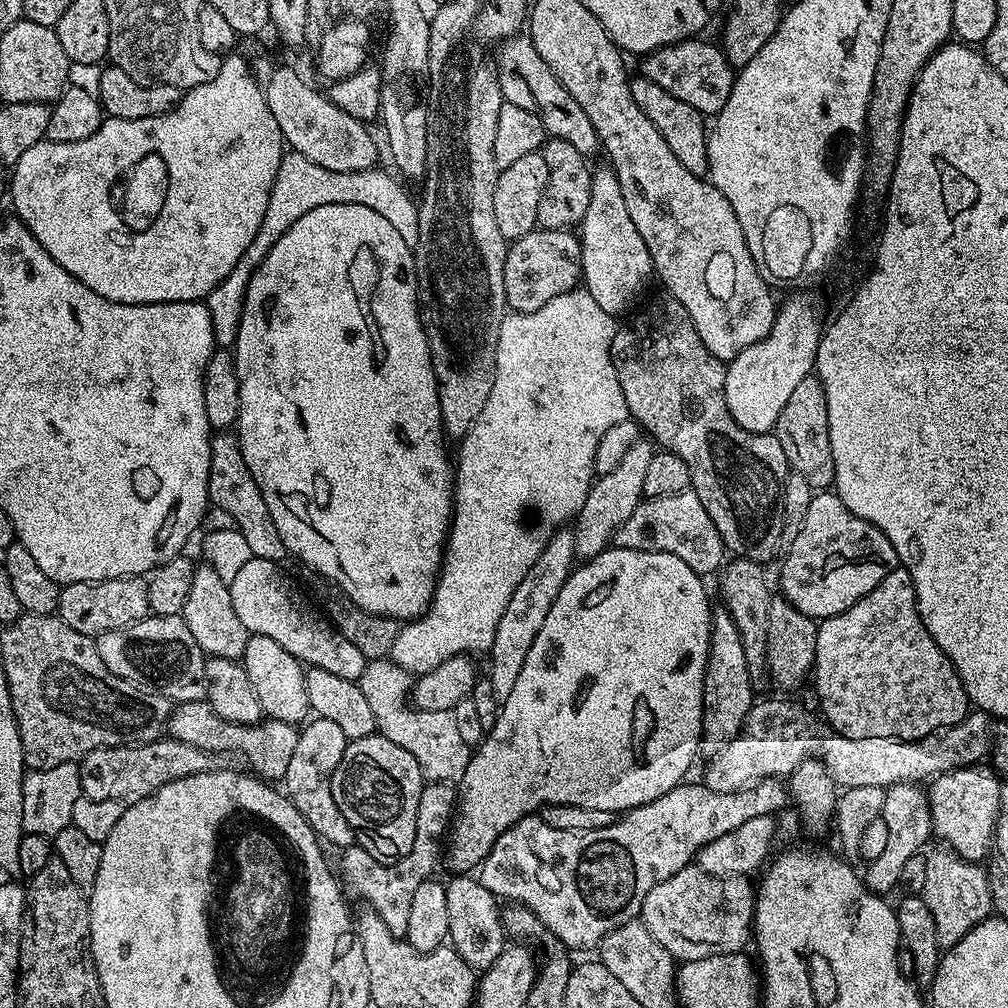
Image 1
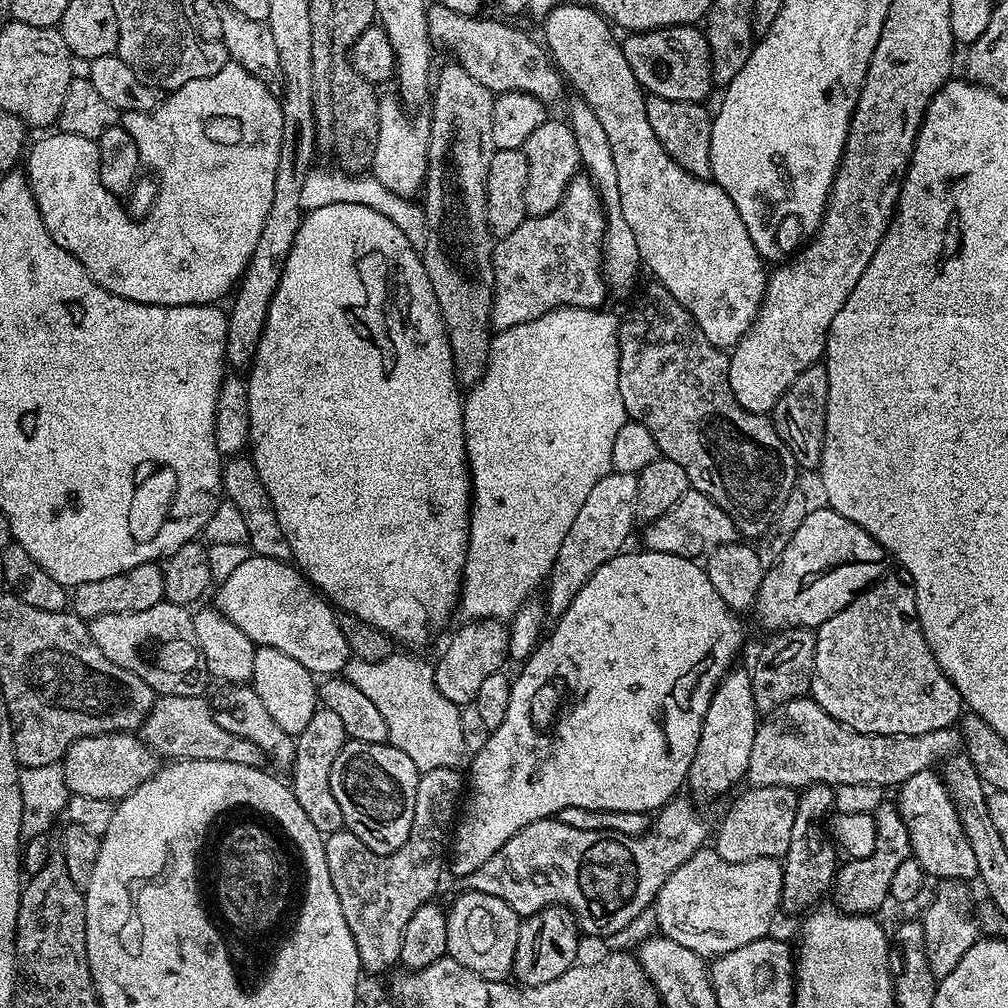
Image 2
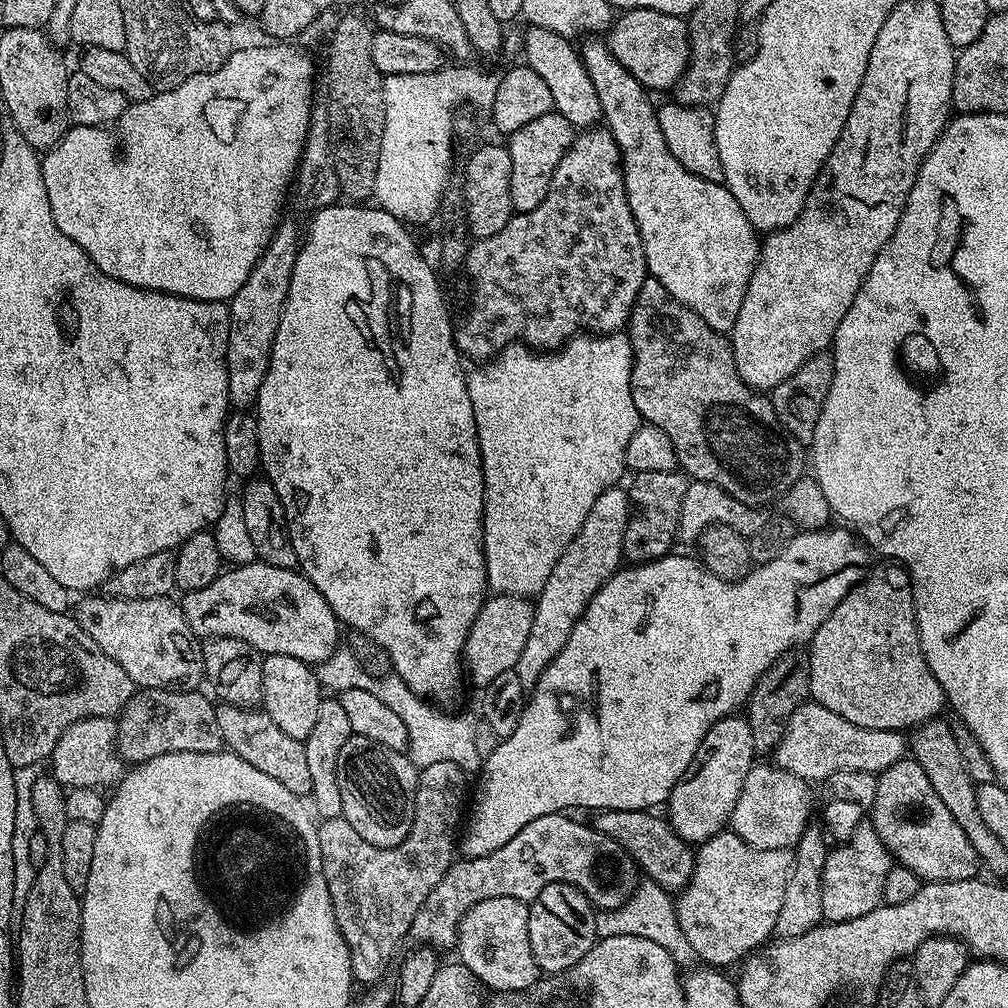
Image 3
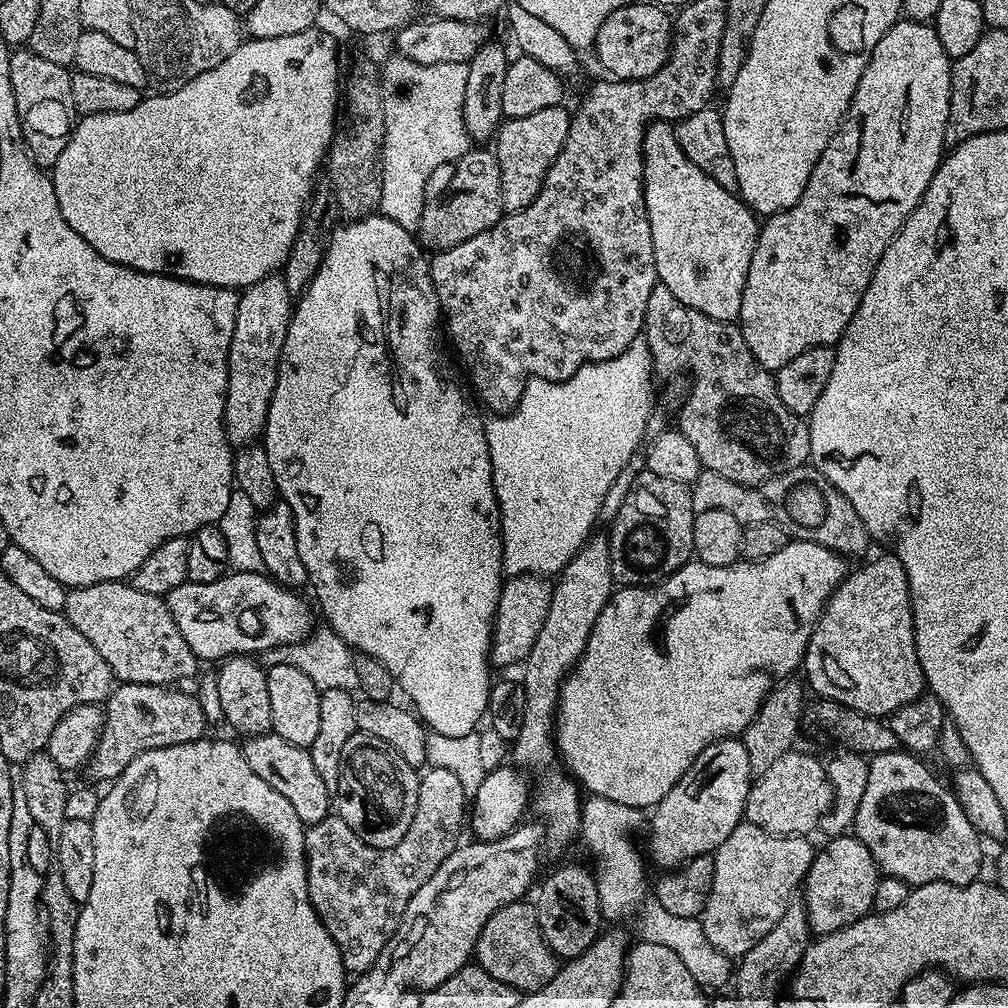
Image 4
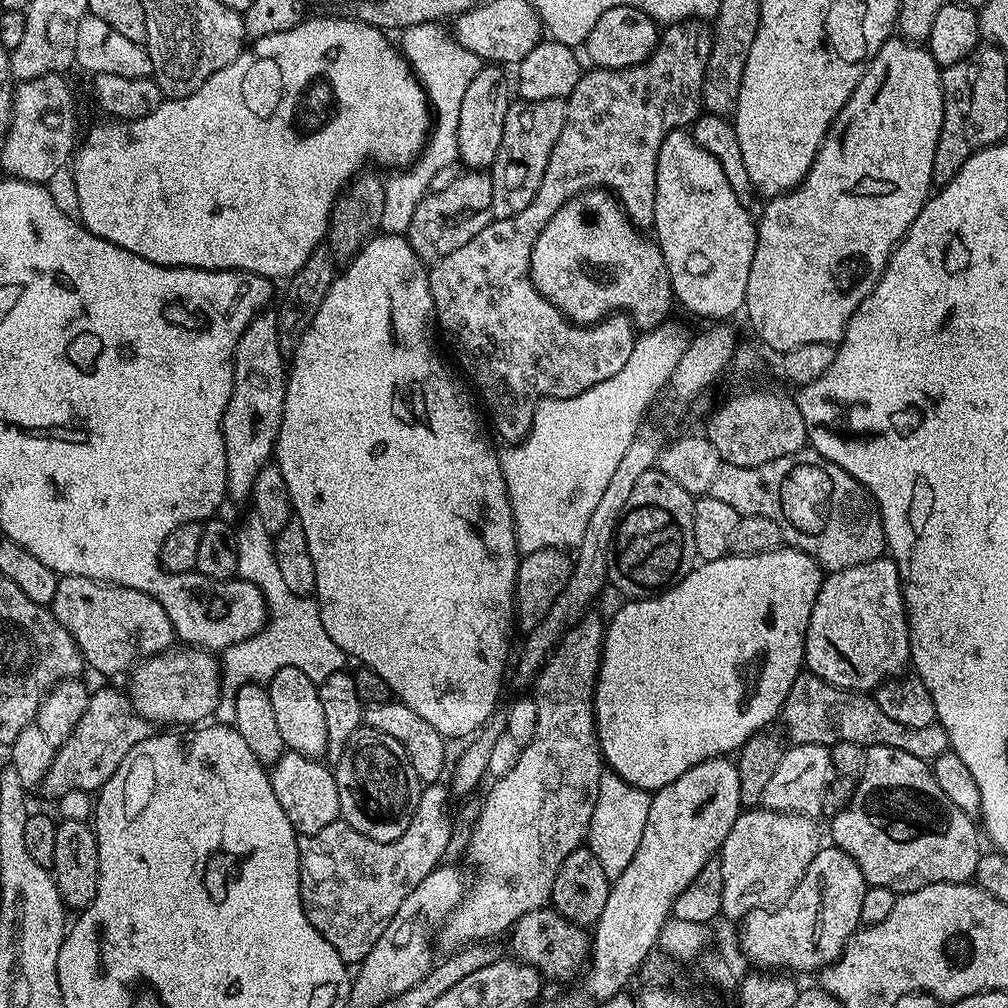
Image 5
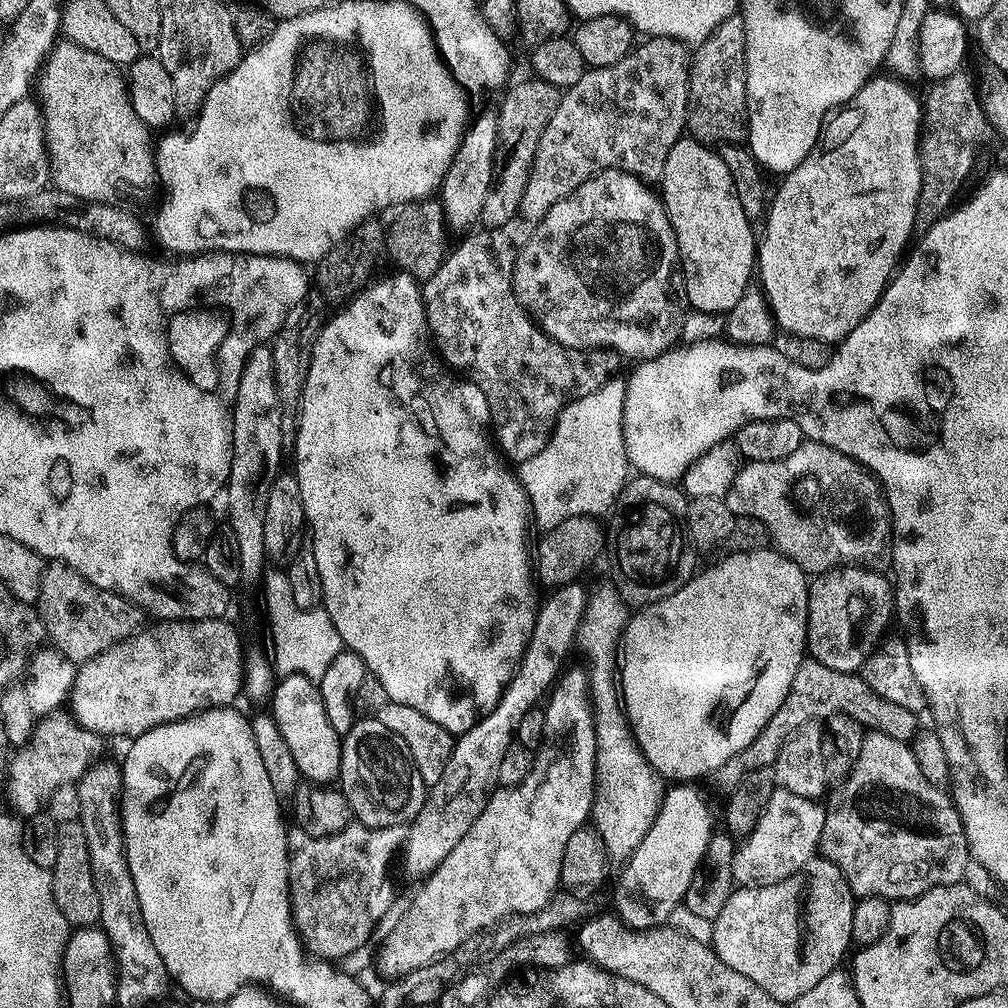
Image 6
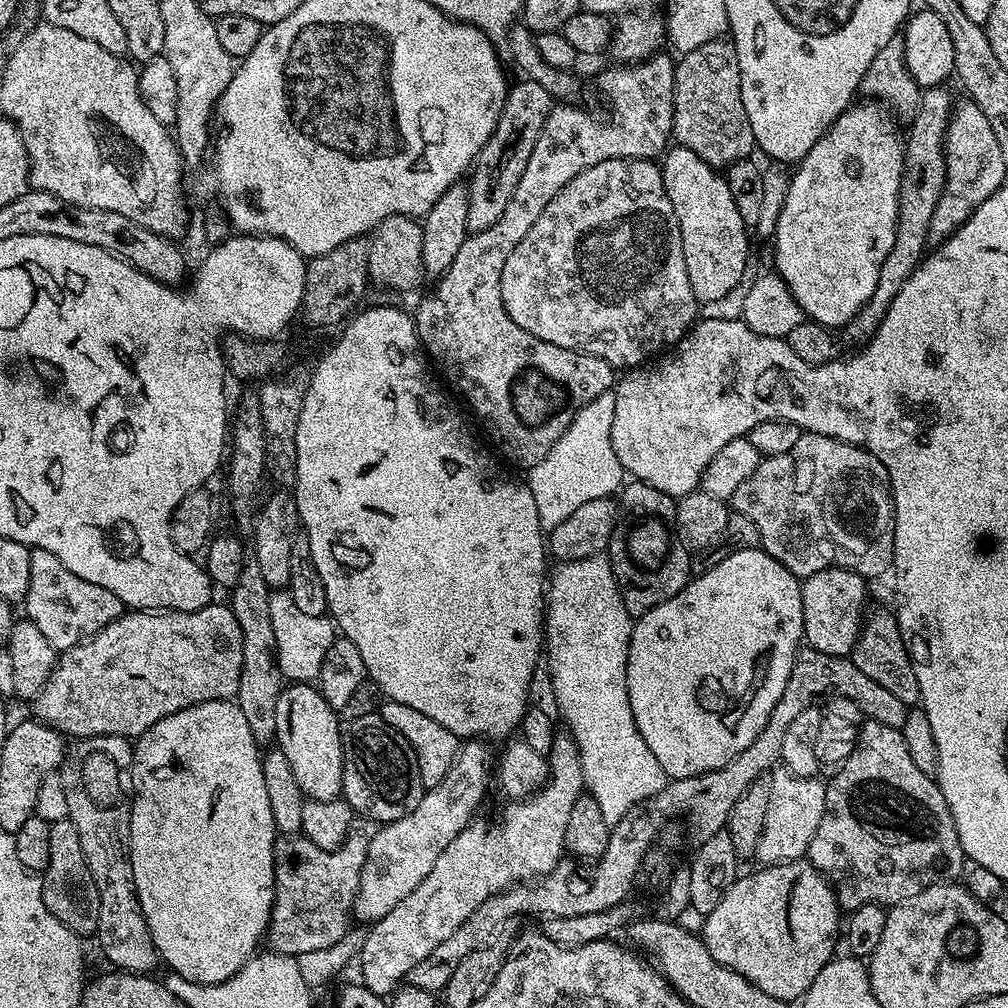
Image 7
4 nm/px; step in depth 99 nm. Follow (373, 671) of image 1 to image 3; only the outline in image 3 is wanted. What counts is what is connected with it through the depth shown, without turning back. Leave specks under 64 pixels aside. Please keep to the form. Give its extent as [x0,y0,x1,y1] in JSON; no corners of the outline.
[314,646,482,774]

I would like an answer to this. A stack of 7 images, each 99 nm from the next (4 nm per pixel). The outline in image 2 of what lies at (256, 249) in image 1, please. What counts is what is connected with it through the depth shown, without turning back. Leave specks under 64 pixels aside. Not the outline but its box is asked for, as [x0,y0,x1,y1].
[301,167,428,250]

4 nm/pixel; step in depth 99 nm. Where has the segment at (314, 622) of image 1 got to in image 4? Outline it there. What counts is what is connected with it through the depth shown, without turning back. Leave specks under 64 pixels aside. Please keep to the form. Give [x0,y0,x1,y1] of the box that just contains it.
[166,570,314,662]

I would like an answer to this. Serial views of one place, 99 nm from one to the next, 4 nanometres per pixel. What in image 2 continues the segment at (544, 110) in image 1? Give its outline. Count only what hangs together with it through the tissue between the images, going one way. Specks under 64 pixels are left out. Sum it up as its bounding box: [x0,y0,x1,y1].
[427,2,566,106]

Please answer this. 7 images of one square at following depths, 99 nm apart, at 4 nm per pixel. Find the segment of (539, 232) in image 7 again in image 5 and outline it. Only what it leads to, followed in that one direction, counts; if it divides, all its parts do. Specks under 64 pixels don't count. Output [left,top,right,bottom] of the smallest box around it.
[530,188,674,330]

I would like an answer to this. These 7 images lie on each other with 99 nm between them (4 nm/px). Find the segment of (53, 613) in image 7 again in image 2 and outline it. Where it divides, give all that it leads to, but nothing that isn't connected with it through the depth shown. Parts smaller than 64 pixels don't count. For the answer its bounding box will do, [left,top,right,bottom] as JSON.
[88,602,209,696]

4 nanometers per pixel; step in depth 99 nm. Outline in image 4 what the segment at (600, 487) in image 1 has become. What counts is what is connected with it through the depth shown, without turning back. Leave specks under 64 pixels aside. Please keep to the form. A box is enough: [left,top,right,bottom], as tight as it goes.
[510,535,614,769]

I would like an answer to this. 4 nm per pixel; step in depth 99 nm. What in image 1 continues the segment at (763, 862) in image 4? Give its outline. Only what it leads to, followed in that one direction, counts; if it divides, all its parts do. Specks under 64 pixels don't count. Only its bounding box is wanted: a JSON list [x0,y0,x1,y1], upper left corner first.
[639,866,756,962]

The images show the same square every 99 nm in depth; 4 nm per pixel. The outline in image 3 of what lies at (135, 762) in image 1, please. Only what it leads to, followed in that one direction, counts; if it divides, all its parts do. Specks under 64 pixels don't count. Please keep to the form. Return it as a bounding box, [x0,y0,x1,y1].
[50,716,126,789]

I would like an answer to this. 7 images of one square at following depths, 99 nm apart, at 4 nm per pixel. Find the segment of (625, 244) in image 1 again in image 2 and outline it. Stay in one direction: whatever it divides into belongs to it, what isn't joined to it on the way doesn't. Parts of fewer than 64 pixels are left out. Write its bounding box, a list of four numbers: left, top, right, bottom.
[567,99,640,295]

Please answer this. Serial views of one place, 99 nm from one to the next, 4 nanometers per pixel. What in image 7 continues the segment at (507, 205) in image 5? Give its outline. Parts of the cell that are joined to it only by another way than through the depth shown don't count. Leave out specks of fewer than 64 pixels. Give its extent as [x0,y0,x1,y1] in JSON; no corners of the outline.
[468,78,554,233]

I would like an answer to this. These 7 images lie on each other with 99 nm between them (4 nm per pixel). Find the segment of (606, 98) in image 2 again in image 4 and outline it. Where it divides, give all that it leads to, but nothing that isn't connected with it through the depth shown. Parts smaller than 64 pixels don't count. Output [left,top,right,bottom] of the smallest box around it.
[644,120,757,321]

